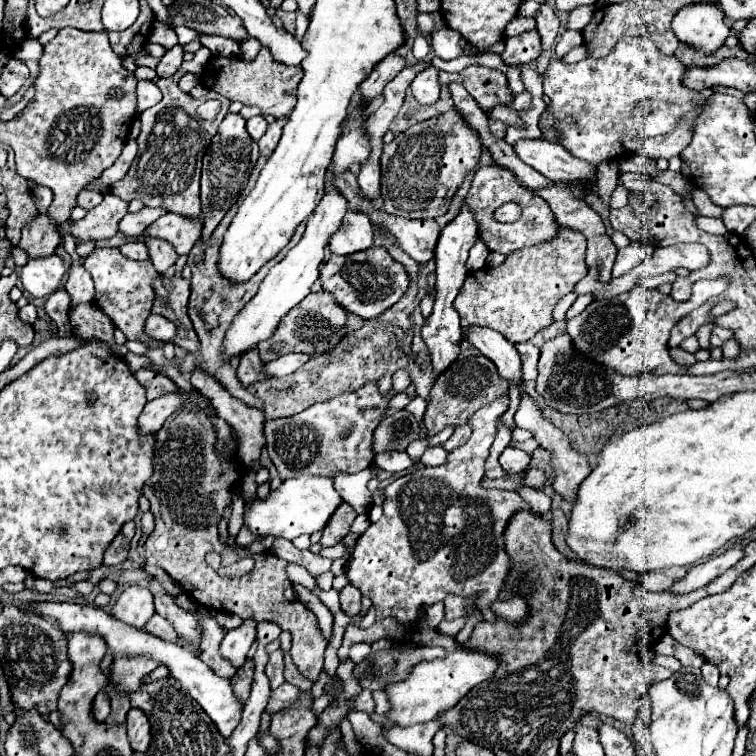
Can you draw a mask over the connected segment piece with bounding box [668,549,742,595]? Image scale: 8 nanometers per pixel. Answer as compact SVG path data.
M728 549L716 557L706 559L702 563L696 563L696 565L688 567L686 575L680 581L676 581L668 589L668 593L680 595L680 593L690 593L694 589L700 589L700 587L708 585L714 577L722 575L728 567L736 565L738 559L742 559L742 549Z

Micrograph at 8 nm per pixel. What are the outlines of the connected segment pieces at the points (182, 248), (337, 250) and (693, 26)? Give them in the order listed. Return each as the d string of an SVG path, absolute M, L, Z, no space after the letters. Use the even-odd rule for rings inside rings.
M166 213L160 219L156 219L152 225L148 225L146 233L156 239L168 241L178 255L188 255L190 249L200 239L202 219L188 219L176 213Z
M348 211L344 223L336 235L332 235L328 247L334 255L350 255L354 251L362 251L372 247L374 231L372 223L366 215L356 215L356 211Z
M688 3L672 19L672 31L682 43L710 53L730 35L726 15L718 3Z

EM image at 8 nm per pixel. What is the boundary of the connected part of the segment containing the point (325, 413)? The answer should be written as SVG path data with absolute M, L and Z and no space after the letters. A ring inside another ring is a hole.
M366 383L360 391L316 403L294 417L268 419L264 423L266 449L280 479L284 481L306 473L332 477L336 471L358 473L366 469L374 461L372 433L378 427L380 417L384 417L382 413L392 395L394 391L380 395L376 383Z

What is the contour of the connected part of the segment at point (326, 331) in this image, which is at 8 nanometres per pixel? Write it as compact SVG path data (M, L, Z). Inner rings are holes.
M328 291L310 293L310 295L306 295L306 299L302 299L300 305L296 305L292 311L288 311L288 315L284 315L284 319L280 321L280 325L276 327L276 331L274 331L274 335L270 339L258 343L260 359L262 361L276 359L278 355L292 353L292 351L296 351L296 353L308 353L310 357L324 355L324 353L332 351L340 343L340 339L344 339L348 335L346 319L348 319L348 311L334 301L332 293L328 293ZM276 341L284 341L286 343L284 351L280 351L280 353L270 351L270 345L276 343Z

